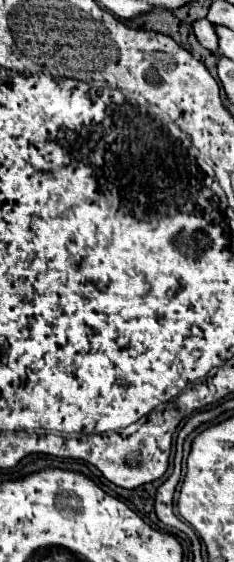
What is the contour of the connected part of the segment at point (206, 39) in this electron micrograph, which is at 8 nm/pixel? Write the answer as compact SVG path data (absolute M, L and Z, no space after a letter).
M200 19L200 21L196 21L196 25L194 25L194 33L196 33L196 37L198 37L198 41L200 41L202 47L210 49L212 53L218 51L218 35L216 35L214 25L212 25L208 19Z

